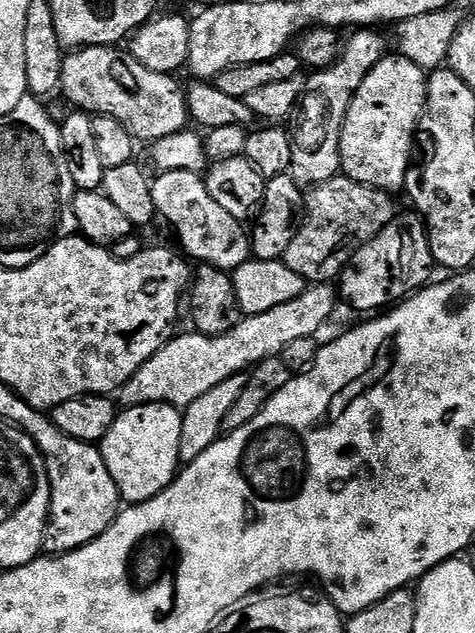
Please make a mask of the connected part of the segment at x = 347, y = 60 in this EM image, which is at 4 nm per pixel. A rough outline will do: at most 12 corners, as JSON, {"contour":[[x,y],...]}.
{"contour":[[374,29],[355,30],[337,63],[307,78],[297,125],[342,131],[366,74],[387,54]]}

